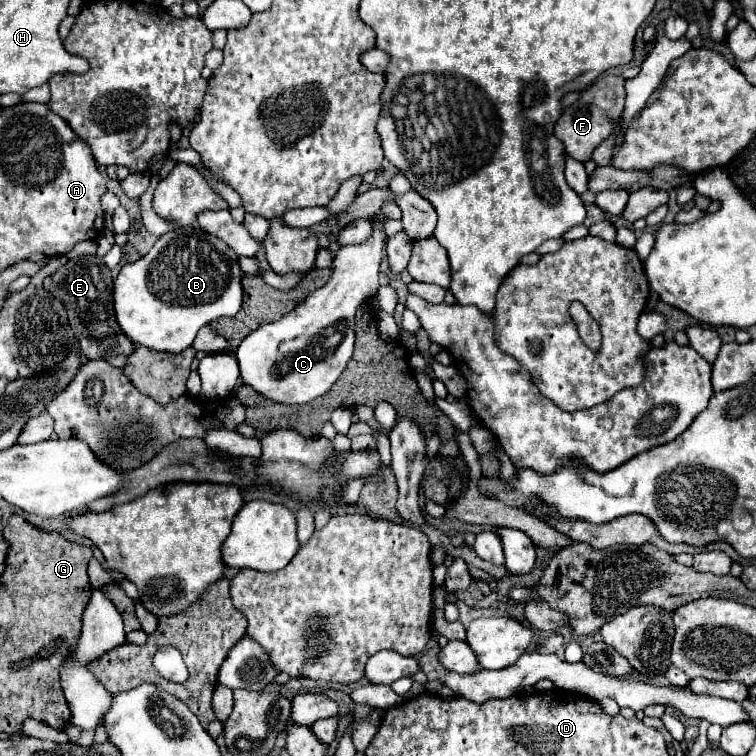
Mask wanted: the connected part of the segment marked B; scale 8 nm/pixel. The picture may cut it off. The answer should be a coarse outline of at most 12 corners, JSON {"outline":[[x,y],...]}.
{"outline":[[173,229],[121,267],[115,315],[177,353],[243,303],[239,257]]}

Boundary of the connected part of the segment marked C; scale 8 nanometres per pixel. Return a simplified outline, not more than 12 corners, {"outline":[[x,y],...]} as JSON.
{"outline":[[339,249],[329,283],[235,355],[245,385],[309,403],[353,355],[381,257]]}

